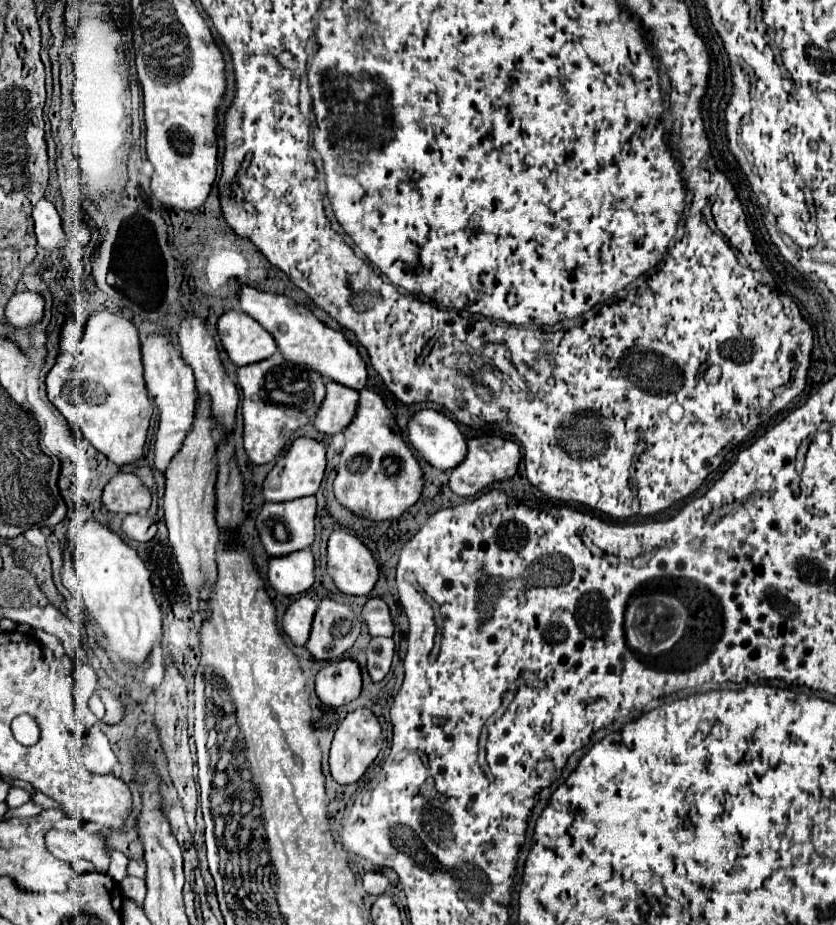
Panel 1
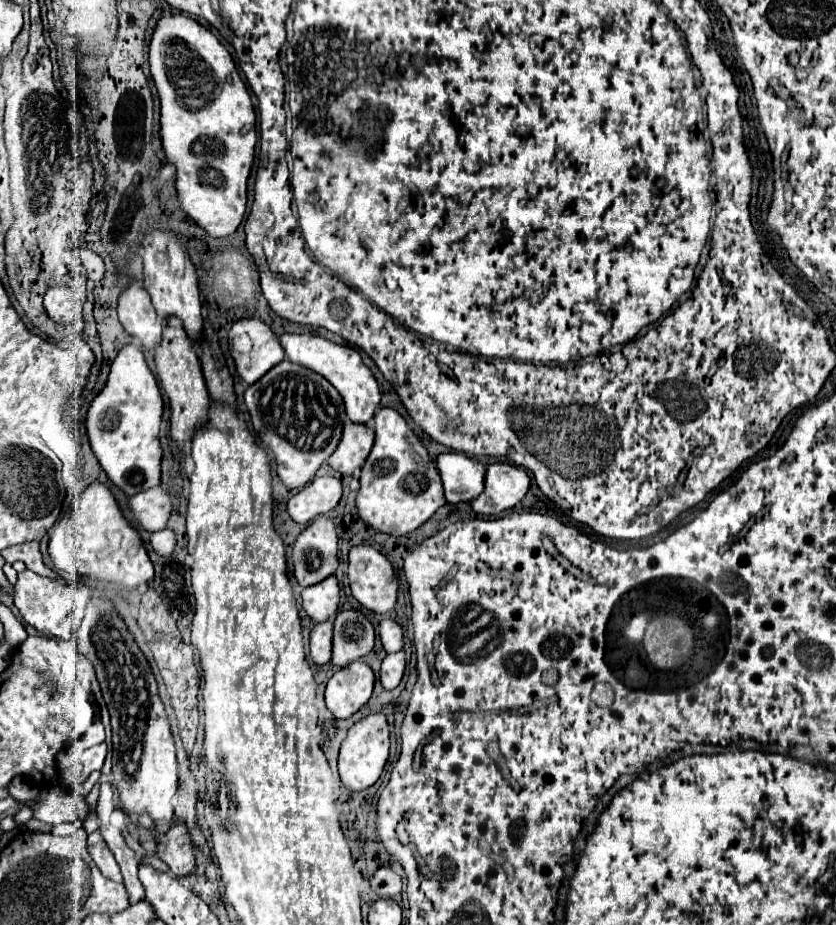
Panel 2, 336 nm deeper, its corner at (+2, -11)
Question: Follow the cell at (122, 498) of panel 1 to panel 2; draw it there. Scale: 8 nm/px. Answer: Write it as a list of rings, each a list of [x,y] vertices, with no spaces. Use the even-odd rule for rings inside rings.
[[[153,487],[133,495],[129,499],[129,505],[139,525],[151,533],[165,529],[169,515],[173,511],[171,497],[163,487]]]

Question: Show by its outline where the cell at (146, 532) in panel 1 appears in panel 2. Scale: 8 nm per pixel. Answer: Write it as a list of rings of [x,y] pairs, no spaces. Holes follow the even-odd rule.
[[[163,529],[163,531],[157,531],[157,533],[151,533],[151,545],[153,545],[153,551],[157,555],[169,557],[175,551],[177,537],[171,529]]]

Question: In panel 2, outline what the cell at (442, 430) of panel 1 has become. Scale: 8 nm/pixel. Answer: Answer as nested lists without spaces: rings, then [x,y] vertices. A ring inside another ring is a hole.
[[[449,451],[437,457],[447,503],[473,501],[485,487],[485,465],[465,453]]]

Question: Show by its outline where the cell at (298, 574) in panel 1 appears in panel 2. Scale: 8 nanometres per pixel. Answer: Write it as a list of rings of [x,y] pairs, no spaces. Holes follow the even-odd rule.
[[[331,575],[323,583],[307,587],[303,591],[303,609],[315,623],[323,623],[333,617],[339,609],[339,583]]]

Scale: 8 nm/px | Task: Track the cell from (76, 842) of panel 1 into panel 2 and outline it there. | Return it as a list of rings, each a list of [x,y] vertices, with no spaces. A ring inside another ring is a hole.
[[[99,831],[91,833],[89,839],[87,839],[87,849],[95,861],[95,865],[99,867],[99,871],[103,873],[103,877],[115,881],[115,883],[123,883],[123,877],[121,877],[121,871],[117,867],[117,861],[113,857],[113,853],[109,851],[105,839],[101,837]]]

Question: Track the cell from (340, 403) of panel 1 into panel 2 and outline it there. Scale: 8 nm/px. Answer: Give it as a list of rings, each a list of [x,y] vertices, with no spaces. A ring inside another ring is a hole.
[[[345,423],[341,443],[335,449],[335,453],[329,457],[329,465],[343,475],[353,475],[353,471],[361,469],[365,459],[369,457],[373,439],[375,439],[375,431],[371,427]]]

